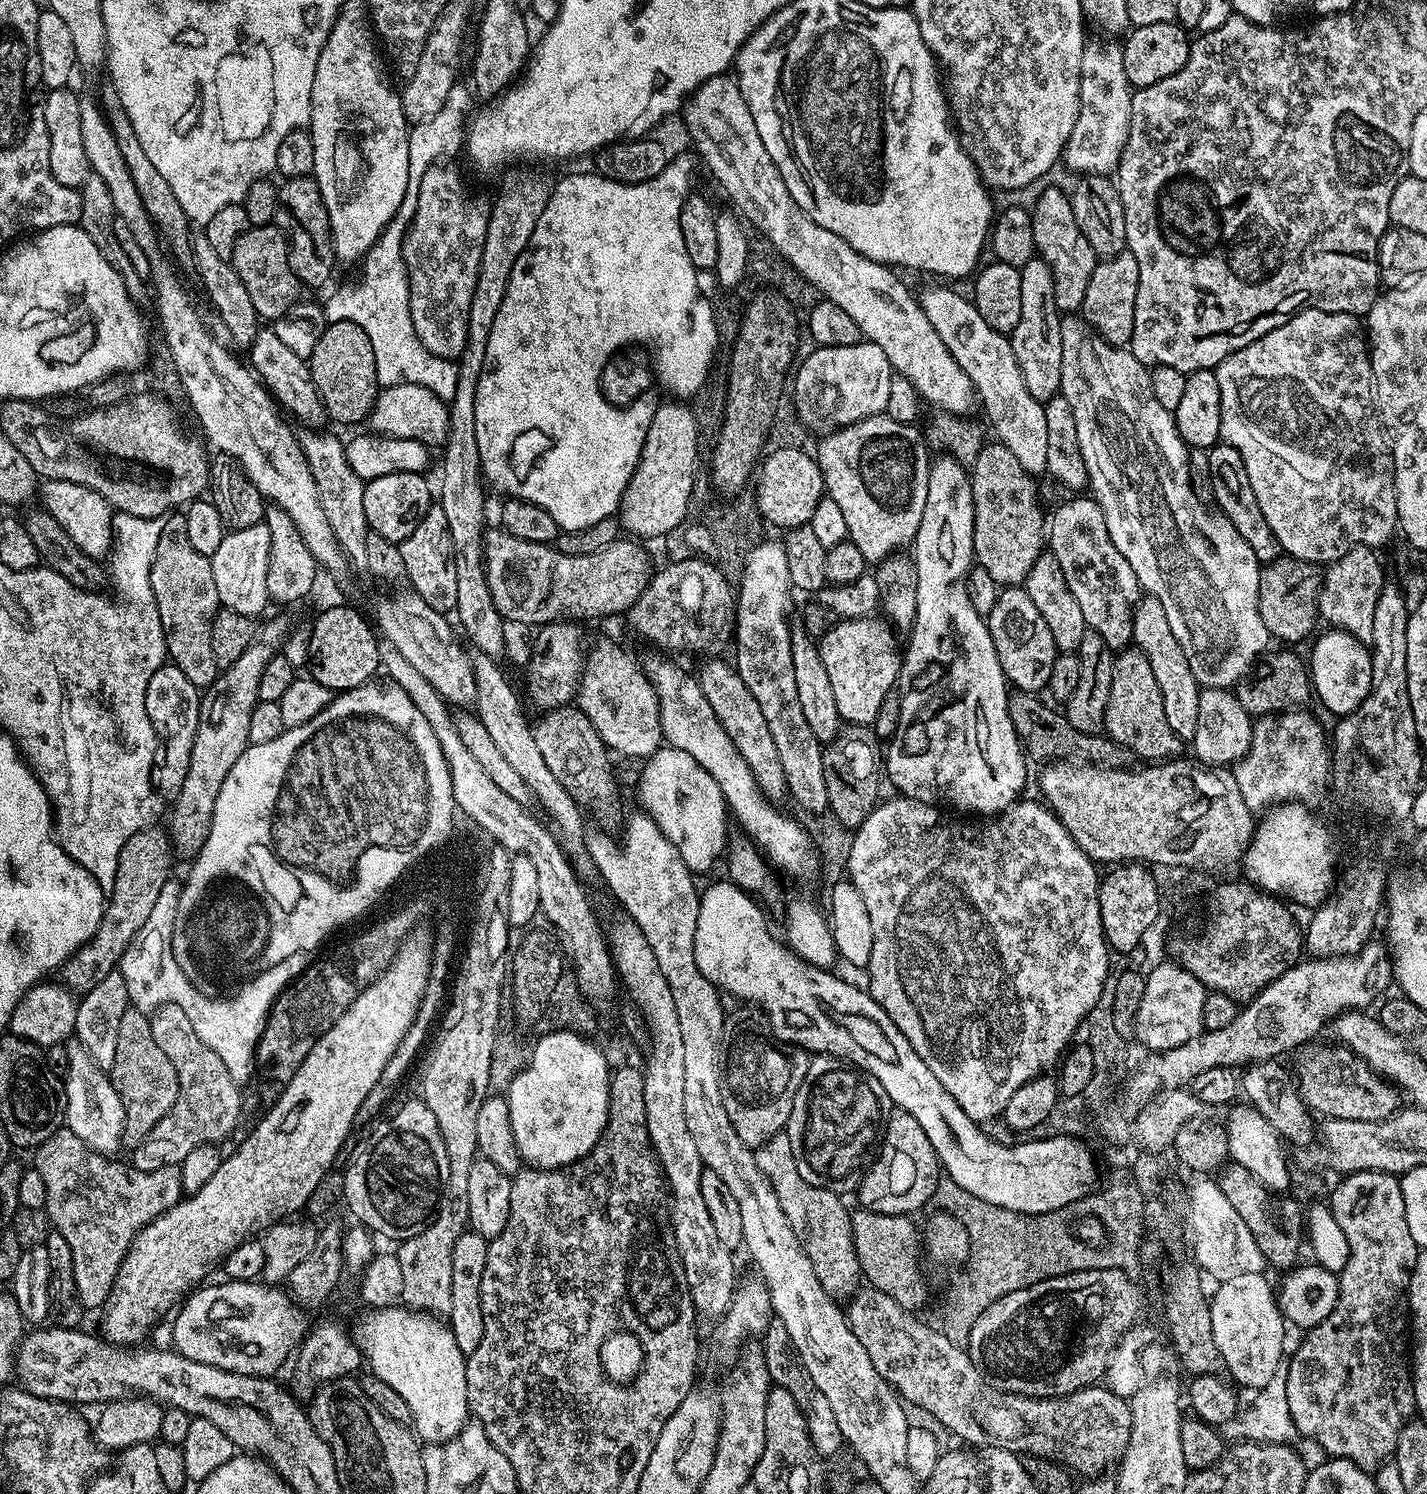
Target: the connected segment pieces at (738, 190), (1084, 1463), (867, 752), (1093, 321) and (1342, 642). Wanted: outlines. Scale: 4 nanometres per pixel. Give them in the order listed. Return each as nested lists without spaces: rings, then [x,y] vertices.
[[[731,75],[715,76],[706,81],[701,88],[696,89],[688,97],[683,109],[684,124],[688,127],[688,136],[692,139],[692,144],[697,148],[699,159],[706,167],[712,171],[712,176],[724,187],[724,192],[736,203],[735,211],[753,229],[757,228],[762,235],[768,236],[768,240],[773,244],[775,251],[787,260],[794,270],[807,283],[818,289],[821,297],[846,310],[854,322],[858,322],[858,330],[861,337],[867,343],[882,346],[882,354],[890,362],[893,373],[898,376],[905,376],[918,390],[921,401],[933,404],[940,408],[941,413],[951,414],[961,418],[967,417],[972,407],[977,407],[978,397],[973,388],[970,378],[954,362],[950,350],[938,338],[938,330],[930,326],[930,318],[922,310],[919,299],[895,276],[889,265],[879,264],[858,254],[848,242],[842,242],[838,234],[830,234],[830,230],[822,230],[818,222],[814,222],[790,198],[790,190],[786,190],[786,182],[782,182],[782,174],[778,174],[778,166],[766,154],[766,146],[762,146],[762,137],[758,135],[758,126],[754,126],[754,114],[750,114],[750,106],[746,106],[746,98],[742,98],[740,86]]]
[[[868,1286],[857,1291],[846,1304],[848,1324],[854,1338],[866,1346],[874,1370],[882,1374],[887,1384],[896,1389],[901,1401],[913,1404],[924,1412],[929,1412],[948,1432],[953,1432],[968,1444],[985,1444],[985,1449],[1001,1448],[1017,1454],[1042,1456],[1055,1460],[1073,1473],[1081,1472],[1081,1477],[1096,1478],[1108,1467],[1113,1467],[1112,1436],[1120,1432],[1120,1416],[1127,1417],[1130,1404],[1127,1399],[1118,1397],[1107,1386],[1093,1386],[1071,1392],[1065,1396],[1037,1398],[1034,1396],[1009,1396],[984,1383],[984,1376],[976,1369],[963,1347],[955,1345],[937,1327],[923,1324],[909,1309],[901,1306],[890,1294],[879,1292]]]
[[[844,726],[824,748],[828,812],[847,830],[855,830],[876,809],[882,783],[882,744],[868,726]]]
[[[1127,250],[1117,256],[1103,257],[1090,274],[1086,298],[1082,309],[1083,319],[1100,339],[1113,346],[1124,346],[1134,334],[1134,302],[1138,298],[1138,258]]]
[[[1321,631],[1315,637],[1316,645],[1312,648],[1310,659],[1310,683],[1315,699],[1320,699],[1333,712],[1333,717],[1339,718],[1349,716],[1366,698],[1370,690],[1372,653],[1365,641],[1354,638],[1349,632],[1327,631]]]

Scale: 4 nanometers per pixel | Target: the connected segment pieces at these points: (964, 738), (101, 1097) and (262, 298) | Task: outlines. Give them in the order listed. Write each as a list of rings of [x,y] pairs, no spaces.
[[[940,454],[931,461],[928,470],[928,489],[926,490],[926,510],[922,510],[922,522],[918,522],[918,534],[914,541],[914,559],[918,570],[918,606],[916,607],[916,621],[913,622],[908,636],[908,649],[902,652],[900,679],[898,681],[898,695],[900,697],[900,725],[896,735],[892,737],[886,748],[886,776],[901,797],[917,800],[922,804],[945,806],[949,804],[960,812],[977,812],[983,818],[992,818],[1005,812],[1021,799],[1020,791],[1028,780],[1028,768],[1024,765],[1026,753],[1021,740],[1016,736],[1014,726],[1010,722],[1008,713],[1008,697],[1010,685],[1004,678],[1004,671],[998,662],[998,654],[994,650],[992,635],[988,629],[985,617],[974,610],[974,602],[970,602],[968,593],[968,573],[974,567],[972,554],[972,539],[974,538],[974,498],[972,497],[972,478],[969,469],[960,464],[953,456]]]
[[[77,1042],[68,1044],[68,1053],[70,1054],[70,1066],[68,1075],[63,1077],[64,1097],[66,1098],[66,1110],[64,1119],[66,1121],[67,1131],[78,1134],[86,1147],[93,1148],[95,1152],[101,1152],[103,1156],[111,1157],[112,1152],[121,1151],[122,1141],[124,1139],[124,1103],[118,1094],[118,1090],[112,1085],[109,1075],[99,1068],[94,1058]]]
[[[275,223],[249,226],[242,238],[234,242],[230,263],[238,278],[242,278],[242,286],[246,286],[250,302],[254,302],[254,310],[261,321],[275,322],[287,316],[293,306],[301,303],[302,285],[294,270],[290,270],[288,261],[288,237],[284,229],[276,227]]]

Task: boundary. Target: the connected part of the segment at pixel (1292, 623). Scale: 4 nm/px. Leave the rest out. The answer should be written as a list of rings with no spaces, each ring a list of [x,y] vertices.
[[[1284,554],[1279,560],[1263,565],[1258,586],[1258,610],[1262,614],[1262,622],[1266,622],[1269,637],[1285,640],[1285,645],[1296,646],[1299,640],[1311,637],[1317,631],[1318,594],[1322,587],[1322,572],[1309,560],[1296,560]]]

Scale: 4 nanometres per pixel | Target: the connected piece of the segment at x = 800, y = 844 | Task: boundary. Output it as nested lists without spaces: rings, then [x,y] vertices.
[[[668,660],[650,661],[646,664],[646,671],[648,681],[658,694],[660,721],[667,747],[690,754],[690,758],[694,758],[694,762],[698,762],[698,766],[702,766],[702,770],[706,770],[706,774],[718,782],[735,823],[737,820],[744,827],[741,828],[743,835],[764,853],[773,869],[781,868],[796,880],[816,876],[821,871],[820,856],[809,840],[805,825],[779,812],[776,809],[779,807],[760,793],[760,787],[754,782],[754,774],[750,774],[750,766],[742,762],[742,754],[738,754],[734,742],[730,742],[730,734],[722,730],[718,714],[714,714],[706,694],[702,694],[699,679],[695,675],[687,676],[678,665]]]

